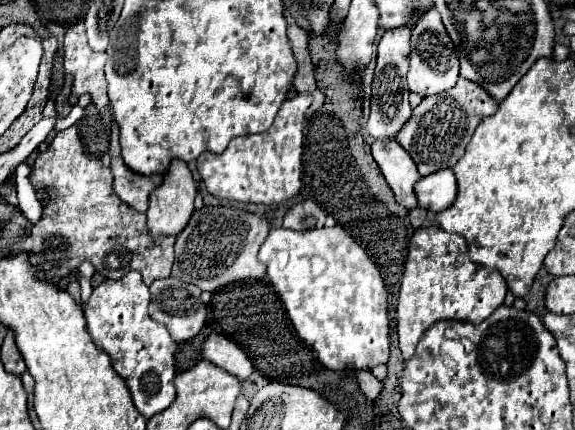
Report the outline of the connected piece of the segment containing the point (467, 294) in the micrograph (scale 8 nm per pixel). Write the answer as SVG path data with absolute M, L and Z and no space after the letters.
M419 228L409 244L409 256L399 290L397 334L403 358L415 354L423 332L439 320L463 320L479 324L489 318L507 294L507 284L495 268L473 264L467 258L467 244L461 234L449 234L441 228Z

